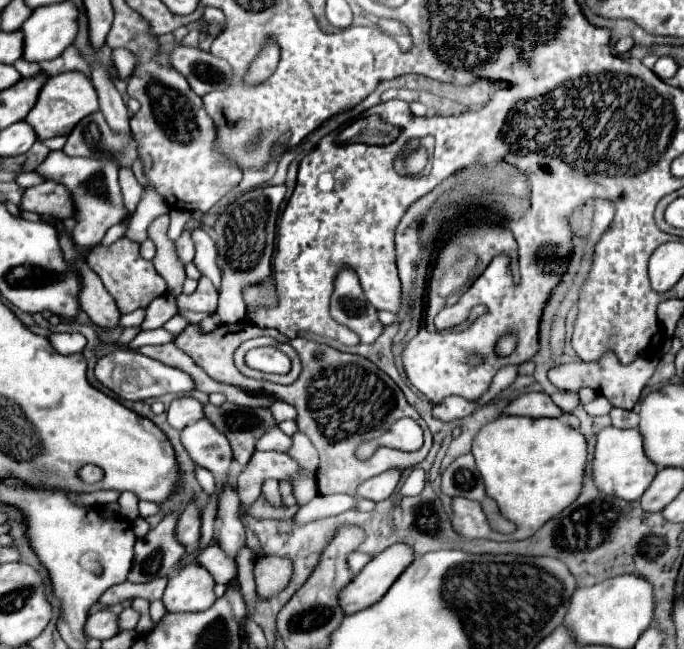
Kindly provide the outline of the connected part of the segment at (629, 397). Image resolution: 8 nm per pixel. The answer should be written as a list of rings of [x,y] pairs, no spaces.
[[[605,354],[601,360],[597,362],[571,362],[571,364],[561,364],[561,366],[553,366],[549,370],[549,380],[551,384],[555,384],[559,390],[569,390],[569,392],[577,392],[579,388],[593,388],[597,394],[603,394],[605,398],[609,398],[609,402],[617,408],[625,408],[625,410],[633,410],[633,406],[637,404],[641,390],[647,386],[649,378],[655,372],[659,363],[658,359],[637,358],[631,364],[623,365],[617,362],[617,358],[613,358],[613,354]]]

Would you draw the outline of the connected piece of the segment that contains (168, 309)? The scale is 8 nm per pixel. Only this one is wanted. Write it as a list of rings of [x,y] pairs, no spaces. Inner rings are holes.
[[[165,294],[165,296],[159,296],[155,298],[149,308],[147,308],[147,316],[141,324],[141,330],[155,330],[155,328],[161,328],[171,316],[177,314],[177,304],[175,304],[175,298],[171,294]]]

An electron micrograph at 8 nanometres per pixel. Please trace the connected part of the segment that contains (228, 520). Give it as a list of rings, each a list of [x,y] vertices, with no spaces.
[[[225,486],[225,490],[221,492],[217,536],[219,536],[219,546],[227,554],[237,556],[239,548],[245,546],[245,528],[239,518],[239,498],[237,498],[237,492],[231,490],[229,486]]]

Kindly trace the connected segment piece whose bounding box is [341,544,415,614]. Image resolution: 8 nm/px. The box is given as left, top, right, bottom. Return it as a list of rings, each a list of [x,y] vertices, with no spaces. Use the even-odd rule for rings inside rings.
[[[393,544],[377,554],[341,592],[343,610],[347,614],[355,614],[377,604],[413,558],[413,548],[407,544]]]

